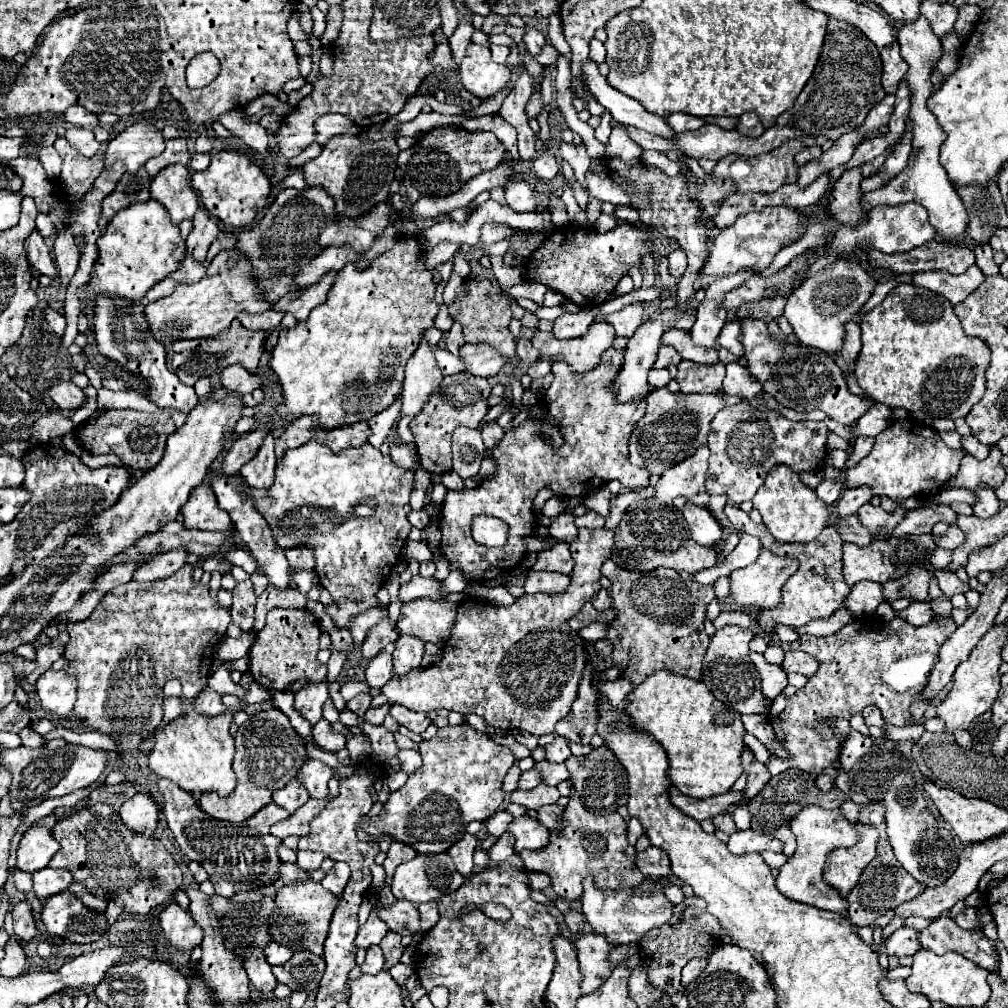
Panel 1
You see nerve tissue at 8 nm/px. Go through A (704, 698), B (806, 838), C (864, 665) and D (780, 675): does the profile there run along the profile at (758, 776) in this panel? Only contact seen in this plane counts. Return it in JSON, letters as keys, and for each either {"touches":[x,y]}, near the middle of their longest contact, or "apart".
{"A":{"touches":[739,760]},"B":"apart","C":{"touches":[767,770]},"D":"apart"}

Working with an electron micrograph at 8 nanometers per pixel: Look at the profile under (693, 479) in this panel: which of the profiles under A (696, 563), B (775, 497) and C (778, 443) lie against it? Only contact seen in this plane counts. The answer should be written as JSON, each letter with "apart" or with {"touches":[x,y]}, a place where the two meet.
{"A":{"touches":[660,502]},"B":"apart","C":{"touches":[706,470]}}

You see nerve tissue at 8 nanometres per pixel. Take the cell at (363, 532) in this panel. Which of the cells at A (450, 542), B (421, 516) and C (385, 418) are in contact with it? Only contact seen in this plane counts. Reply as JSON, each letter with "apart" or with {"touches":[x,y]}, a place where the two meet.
{"A":"apart","B":{"touches":[407,518]},"C":{"touches":[373,445]}}

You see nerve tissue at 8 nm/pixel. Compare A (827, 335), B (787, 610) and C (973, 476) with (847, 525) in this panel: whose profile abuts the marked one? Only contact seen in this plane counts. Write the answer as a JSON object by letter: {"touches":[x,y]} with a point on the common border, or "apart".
{"A":"apart","B":{"touches":[838,533]},"C":"apart"}

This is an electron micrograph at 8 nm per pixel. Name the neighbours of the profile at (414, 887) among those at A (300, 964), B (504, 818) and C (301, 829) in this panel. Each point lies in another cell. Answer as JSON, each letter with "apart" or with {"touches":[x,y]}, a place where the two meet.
{"A":"apart","B":"apart","C":"apart"}

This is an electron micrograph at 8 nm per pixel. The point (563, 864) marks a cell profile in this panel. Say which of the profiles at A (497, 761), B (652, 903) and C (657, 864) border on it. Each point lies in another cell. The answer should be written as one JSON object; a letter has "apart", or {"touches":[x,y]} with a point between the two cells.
{"A":"apart","B":{"touches":[600,888]},"C":{"touches":[636,865]}}

